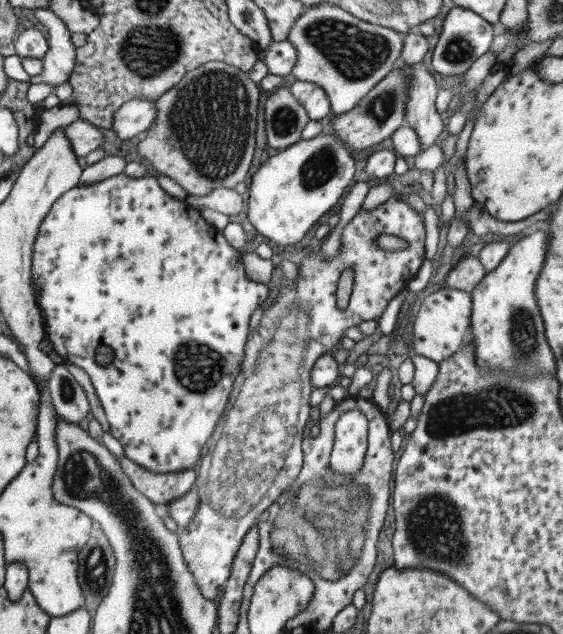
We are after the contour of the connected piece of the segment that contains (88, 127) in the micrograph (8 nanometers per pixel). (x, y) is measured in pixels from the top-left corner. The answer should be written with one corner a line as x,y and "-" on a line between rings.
80,119
64,127
64,132
66,132
77,158
86,158
88,153
100,148
100,145
104,143
104,135
99,126

